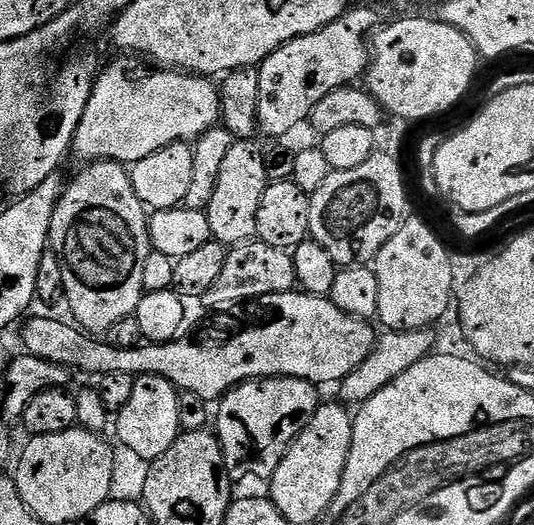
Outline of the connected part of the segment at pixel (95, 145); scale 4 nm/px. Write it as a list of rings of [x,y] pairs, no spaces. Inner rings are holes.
[[[117,57],[121,58],[93,79],[91,100],[83,108],[83,120],[75,128],[71,147],[78,163],[136,164],[168,146],[192,143],[221,122],[221,96],[208,77],[172,68],[145,70],[146,63],[136,57]]]

